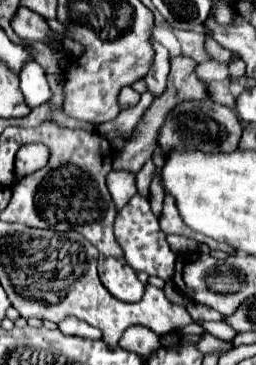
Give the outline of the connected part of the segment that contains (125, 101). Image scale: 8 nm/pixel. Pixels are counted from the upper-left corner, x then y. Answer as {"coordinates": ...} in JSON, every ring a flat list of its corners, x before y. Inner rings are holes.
{"coordinates":[[126,86,119,92,119,108,131,108,131,106,137,106,139,98,141,98,141,96,139,96,133,88]]}

